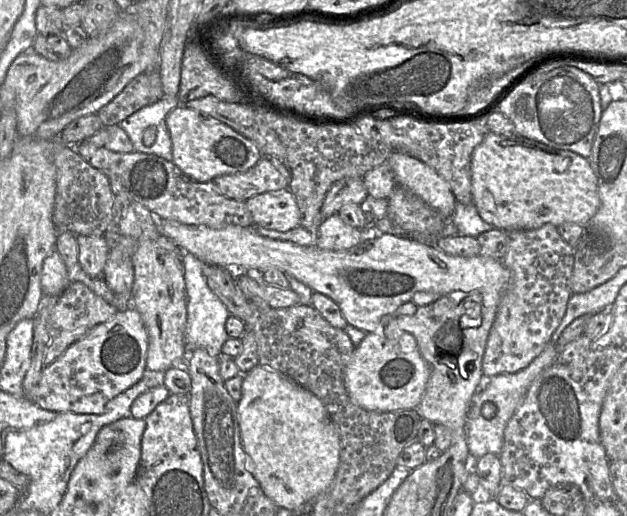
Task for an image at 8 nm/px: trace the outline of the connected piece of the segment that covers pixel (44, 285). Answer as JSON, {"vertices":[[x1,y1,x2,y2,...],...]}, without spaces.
{"vertices":[[53,249,42,265,40,283,43,296,59,297,70,282,65,263,60,254]]}

